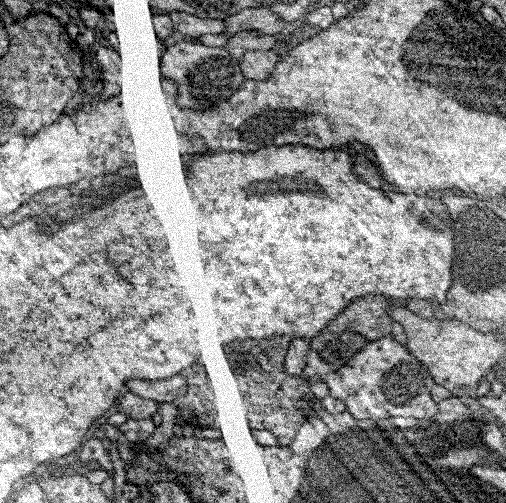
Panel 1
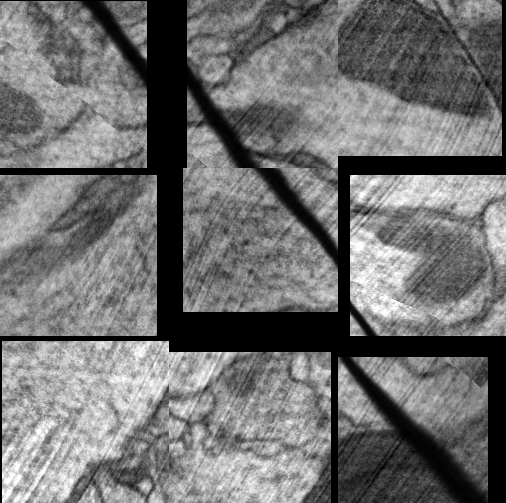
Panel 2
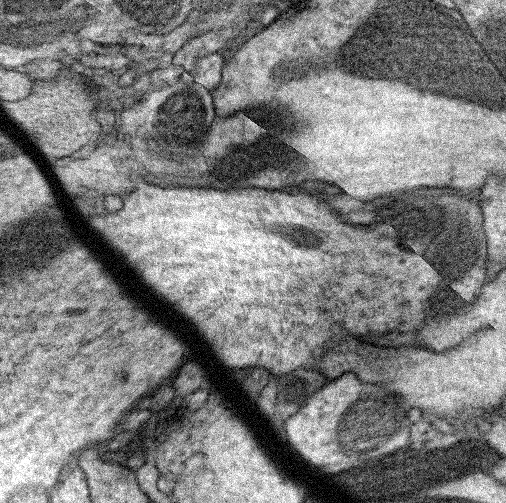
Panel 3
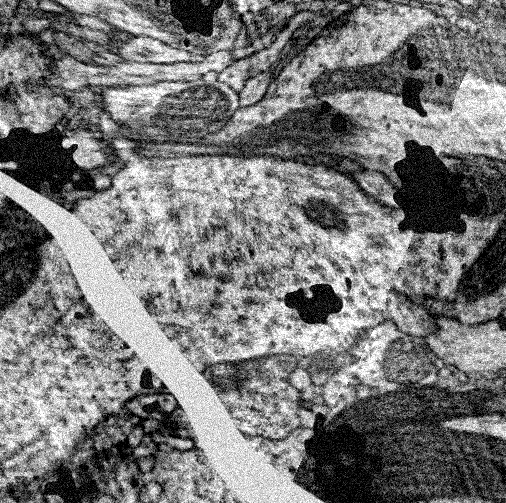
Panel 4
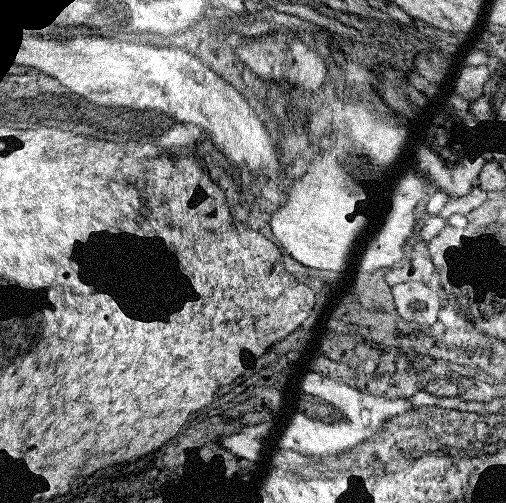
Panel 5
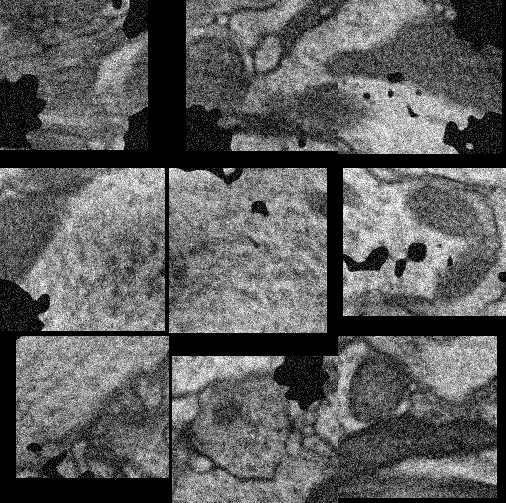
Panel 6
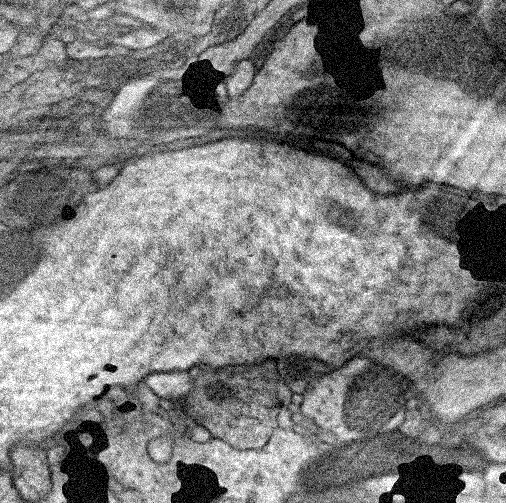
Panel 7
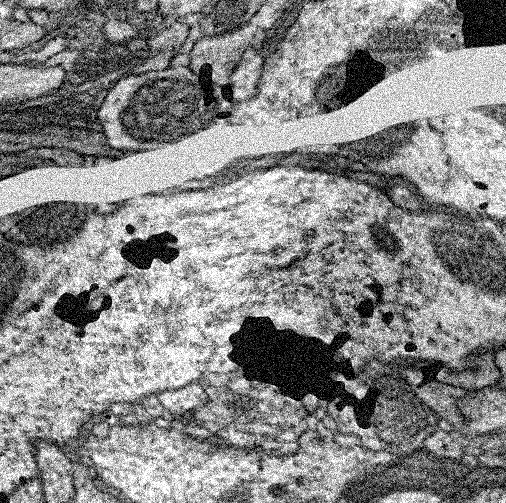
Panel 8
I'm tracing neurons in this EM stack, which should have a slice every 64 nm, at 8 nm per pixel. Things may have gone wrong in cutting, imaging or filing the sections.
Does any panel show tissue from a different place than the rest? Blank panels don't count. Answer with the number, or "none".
5

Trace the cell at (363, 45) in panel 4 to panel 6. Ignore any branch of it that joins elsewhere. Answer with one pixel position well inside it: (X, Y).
(377, 69)

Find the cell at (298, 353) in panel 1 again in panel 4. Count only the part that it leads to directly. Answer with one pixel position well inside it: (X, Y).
(300, 379)

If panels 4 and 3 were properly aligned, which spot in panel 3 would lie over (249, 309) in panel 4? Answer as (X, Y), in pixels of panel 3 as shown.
(251, 309)

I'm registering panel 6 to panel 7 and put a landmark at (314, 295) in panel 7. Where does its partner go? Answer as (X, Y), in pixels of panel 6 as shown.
(316, 275)

